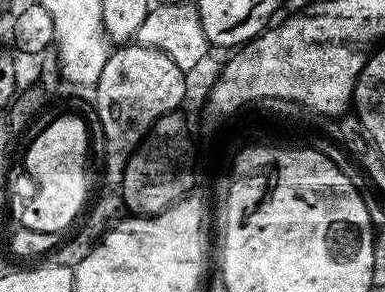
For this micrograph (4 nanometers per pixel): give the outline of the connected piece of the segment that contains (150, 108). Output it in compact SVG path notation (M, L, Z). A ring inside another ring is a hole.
M137 41L127 42L125 45L118 45L113 48L104 61L104 69L100 69L100 77L92 88L92 102L96 113L100 117L100 125L104 129L106 138L106 171L114 178L114 181L121 180L122 172L126 170L126 163L130 156L139 150L140 144L149 135L154 122L165 115L175 114L179 110L178 106L186 99L186 79L187 72L182 71L176 61L163 51L158 51L155 47L145 47Z

